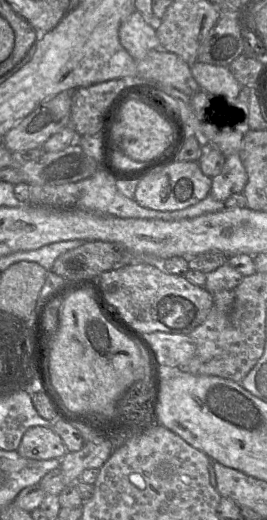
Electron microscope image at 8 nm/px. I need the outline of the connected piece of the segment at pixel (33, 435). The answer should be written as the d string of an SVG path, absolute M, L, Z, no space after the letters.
M35 426L24 433L17 452L33 460L50 460L62 459L69 451L51 428Z

